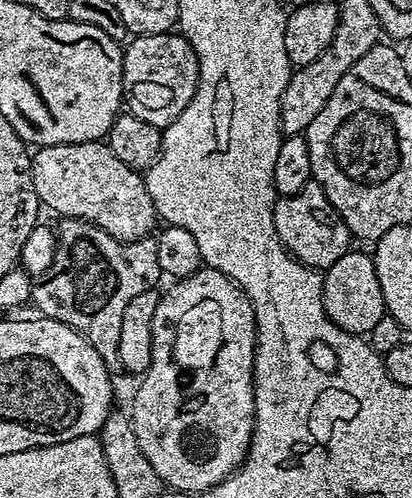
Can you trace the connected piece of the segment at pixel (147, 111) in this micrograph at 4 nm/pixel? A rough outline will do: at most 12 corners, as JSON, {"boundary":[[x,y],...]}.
{"boundary":[[177,32],[123,50],[124,105],[169,126],[197,87],[195,52]]}

